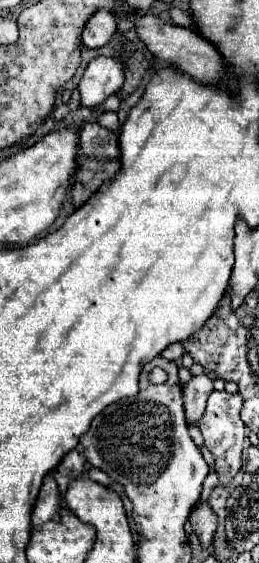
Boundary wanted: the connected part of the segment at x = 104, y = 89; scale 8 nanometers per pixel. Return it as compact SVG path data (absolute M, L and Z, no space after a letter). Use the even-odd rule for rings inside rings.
M97 56L89 62L79 82L79 94L83 106L99 106L107 96L119 92L125 82L125 62L121 58Z

